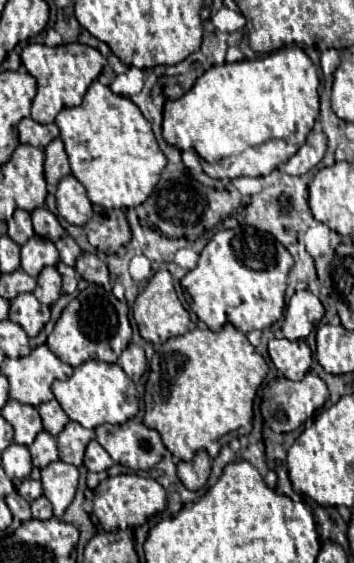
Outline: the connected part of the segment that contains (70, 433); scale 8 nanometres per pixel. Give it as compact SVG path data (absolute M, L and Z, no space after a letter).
M69 421L65 429L57 435L57 445L59 445L59 459L65 463L71 463L79 467L83 463L85 447L87 443L95 439L93 429L85 429L75 421Z

